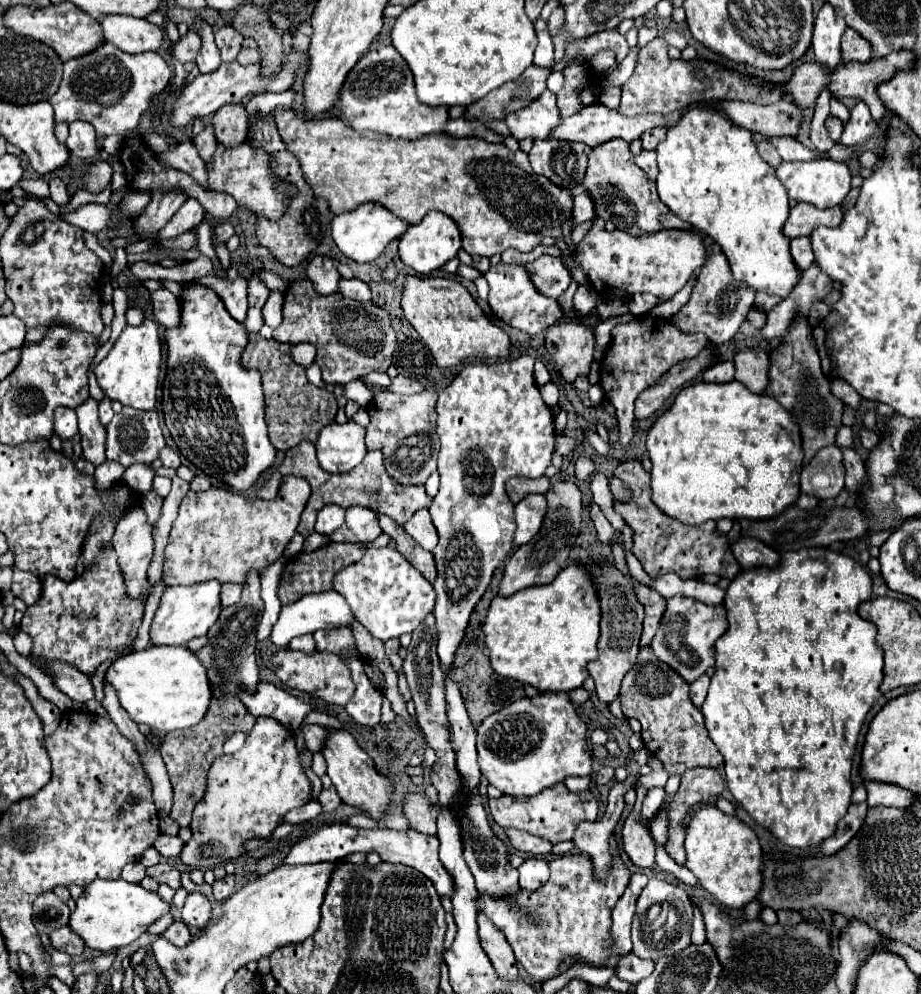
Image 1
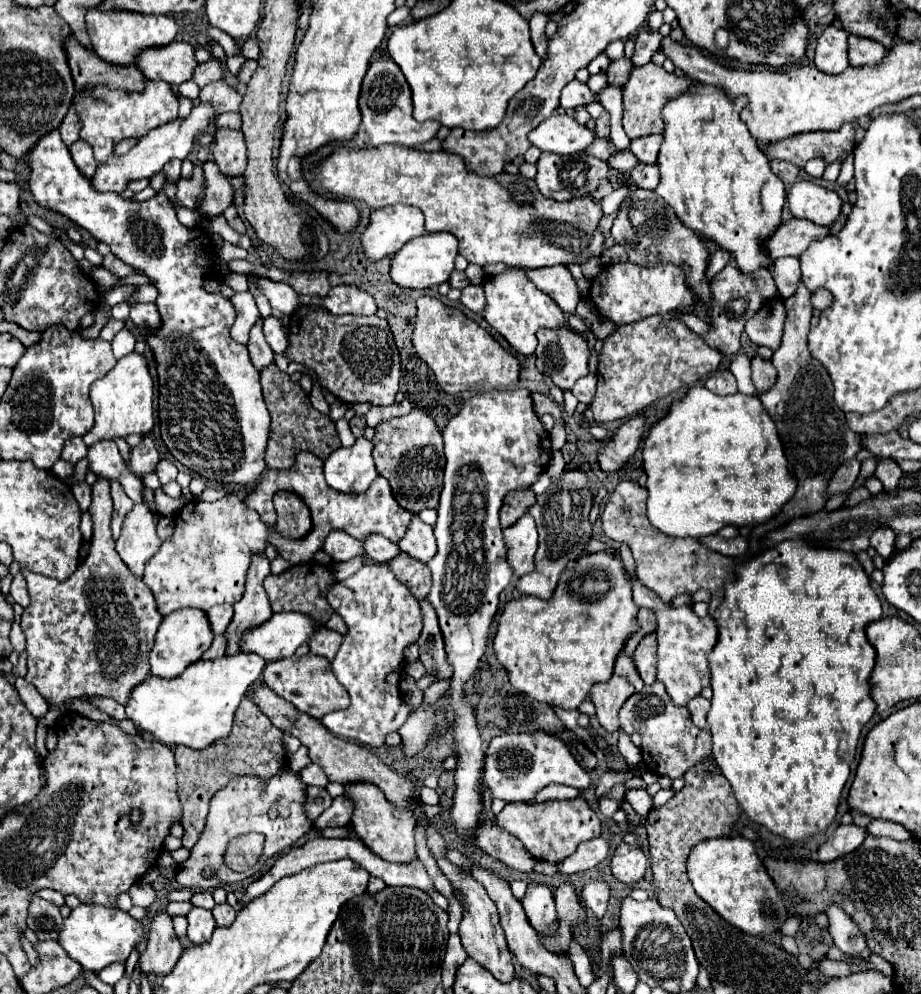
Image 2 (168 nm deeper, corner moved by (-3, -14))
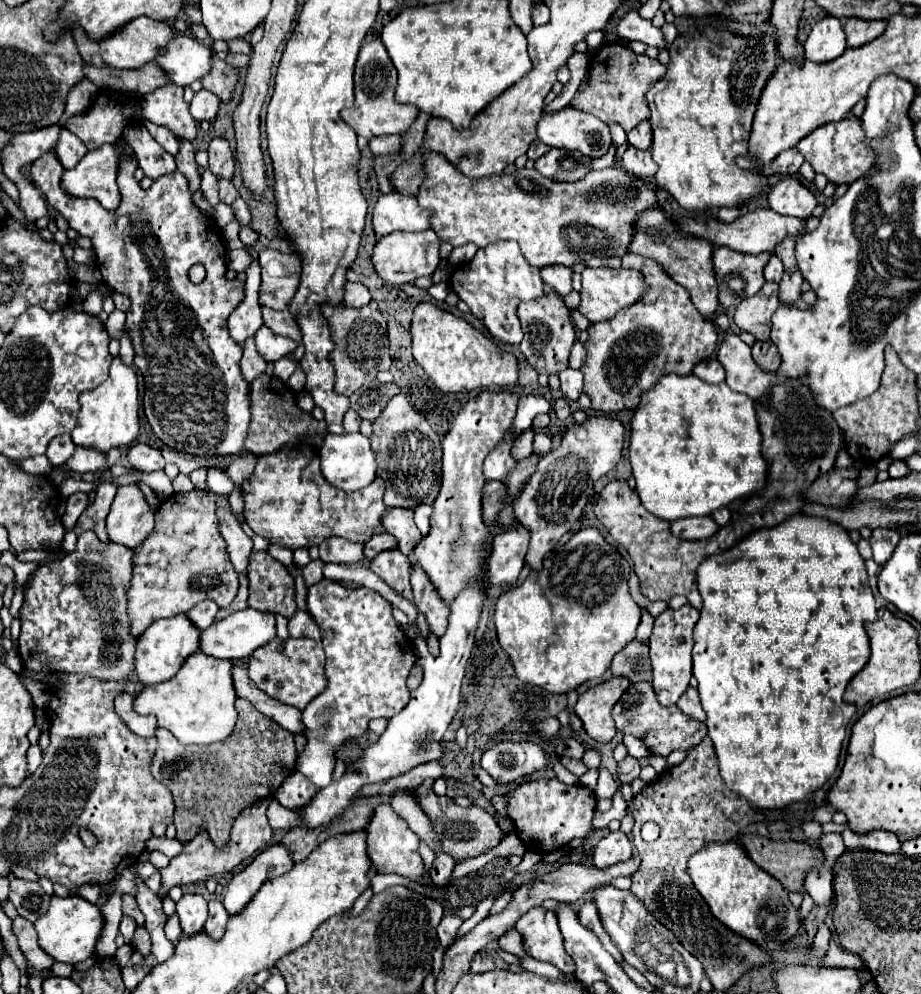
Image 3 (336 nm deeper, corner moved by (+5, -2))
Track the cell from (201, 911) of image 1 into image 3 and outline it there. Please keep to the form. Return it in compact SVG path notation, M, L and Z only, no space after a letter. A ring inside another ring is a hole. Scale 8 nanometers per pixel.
M184 894L176 904L176 914L180 918L184 934L194 936L204 928L204 922L208 918L208 902L198 894Z

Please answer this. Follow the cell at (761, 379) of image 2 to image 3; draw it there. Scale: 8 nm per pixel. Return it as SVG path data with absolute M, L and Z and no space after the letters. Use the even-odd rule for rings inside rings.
M770 340L768 342L756 342L752 346L752 356L754 356L756 364L766 372L774 372L782 362L776 344L772 344Z

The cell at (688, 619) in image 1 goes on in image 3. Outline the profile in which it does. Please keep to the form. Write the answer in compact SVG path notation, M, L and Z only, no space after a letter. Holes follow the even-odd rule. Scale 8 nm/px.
M690 604L678 608L678 610L664 610L654 620L654 630L650 636L650 660L654 670L654 692L662 706L672 706L678 702L678 698L686 692L690 678L692 678L692 630L698 622L700 612L692 608Z

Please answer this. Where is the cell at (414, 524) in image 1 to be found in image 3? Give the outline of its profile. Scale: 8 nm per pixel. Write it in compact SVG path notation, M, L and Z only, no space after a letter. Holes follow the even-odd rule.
M390 508L384 514L382 526L388 534L396 536L398 540L398 548L402 554L410 554L414 550L414 546L420 542L420 530L414 524L414 512L408 508Z

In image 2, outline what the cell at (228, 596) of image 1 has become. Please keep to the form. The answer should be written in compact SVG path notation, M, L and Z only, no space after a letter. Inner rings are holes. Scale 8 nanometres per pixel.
M222 604L222 606L210 608L206 614L208 614L208 620L210 620L212 632L214 634L222 634L226 630L226 626L230 624L234 612L232 612L232 606L230 604Z

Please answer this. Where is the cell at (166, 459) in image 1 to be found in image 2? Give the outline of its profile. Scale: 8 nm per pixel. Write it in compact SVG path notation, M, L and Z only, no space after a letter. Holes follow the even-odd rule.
M160 460L158 468L156 468L156 474L158 474L158 478L160 478L160 482L162 482L162 484L168 484L170 480L174 480L174 478L176 478L178 468L176 468L170 460Z

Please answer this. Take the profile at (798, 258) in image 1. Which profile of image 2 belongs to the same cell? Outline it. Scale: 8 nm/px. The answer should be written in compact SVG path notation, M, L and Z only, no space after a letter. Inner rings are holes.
M780 258L774 262L774 270L772 276L776 280L778 292L788 298L796 292L798 284L802 282L802 274L800 274L800 260L798 258Z

